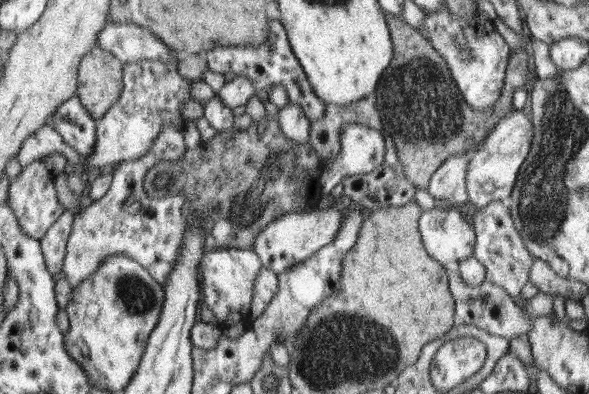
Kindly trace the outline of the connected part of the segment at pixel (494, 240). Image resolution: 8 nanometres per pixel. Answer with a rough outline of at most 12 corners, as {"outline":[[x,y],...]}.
{"outline":[[497,200],[472,217],[485,280],[520,308],[536,259]]}

